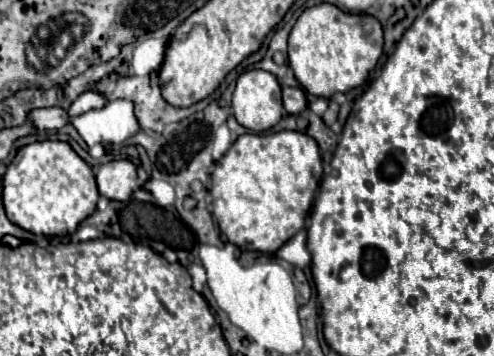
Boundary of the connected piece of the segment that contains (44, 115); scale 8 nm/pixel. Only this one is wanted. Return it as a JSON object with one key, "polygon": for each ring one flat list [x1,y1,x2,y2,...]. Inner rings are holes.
{"polygon":[[60,107,32,109,28,113,28,119,38,131,56,131,56,129,64,127,70,121,70,117,66,117,66,111,60,109]]}

